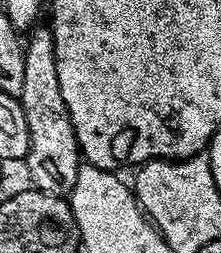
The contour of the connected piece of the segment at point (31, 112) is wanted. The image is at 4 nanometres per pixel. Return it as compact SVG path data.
M37 25L27 32L24 43L24 64L26 77L22 81L22 93L18 96L26 113L30 133L30 145L26 156L31 186L51 195L67 196L78 181L78 169L82 166L80 143L66 101L62 101L62 85L56 64L56 42L51 26Z

